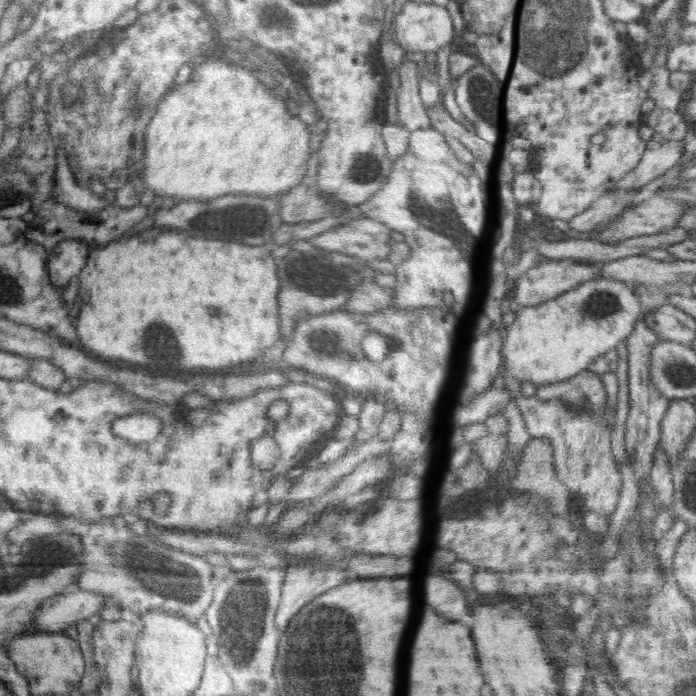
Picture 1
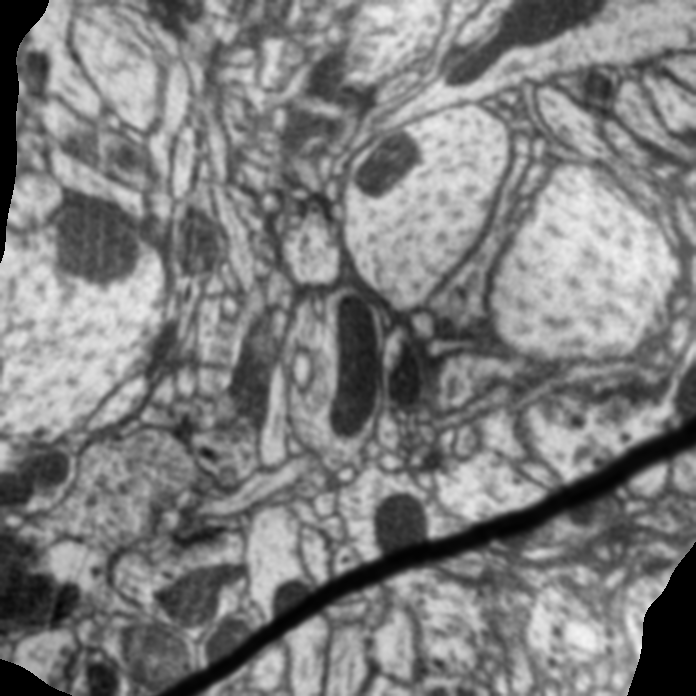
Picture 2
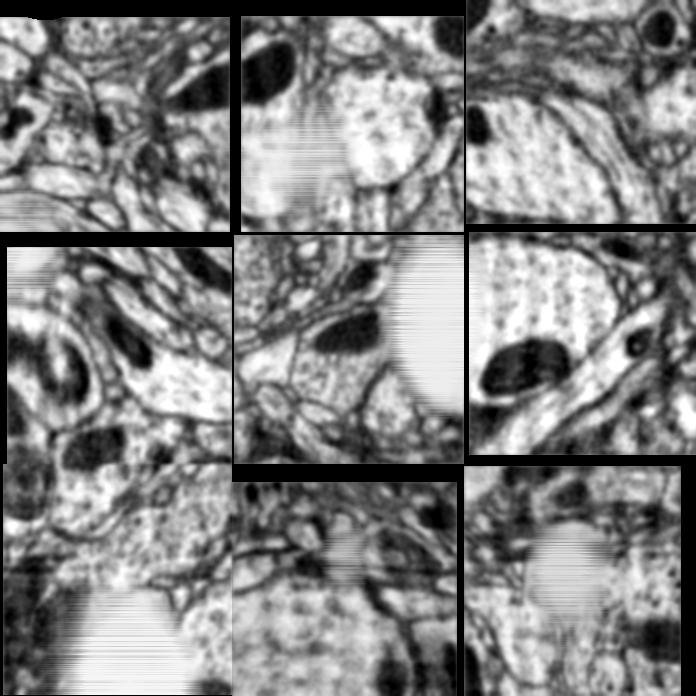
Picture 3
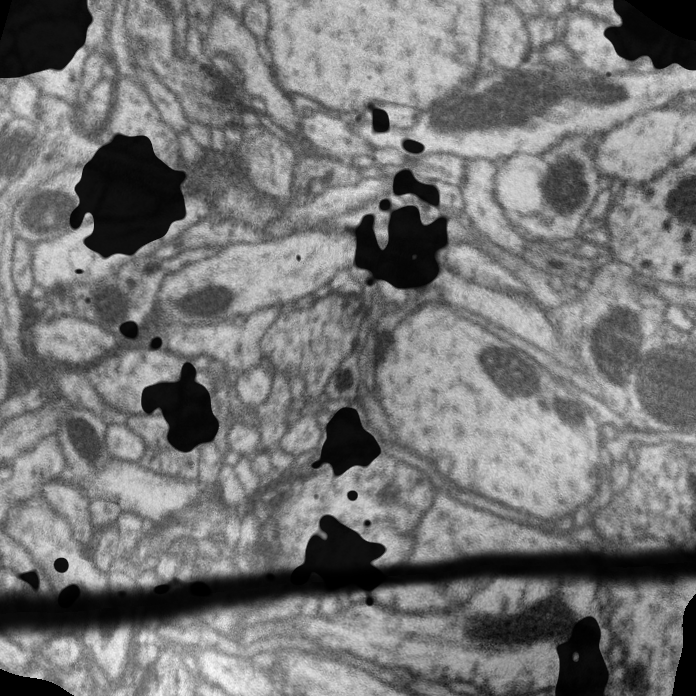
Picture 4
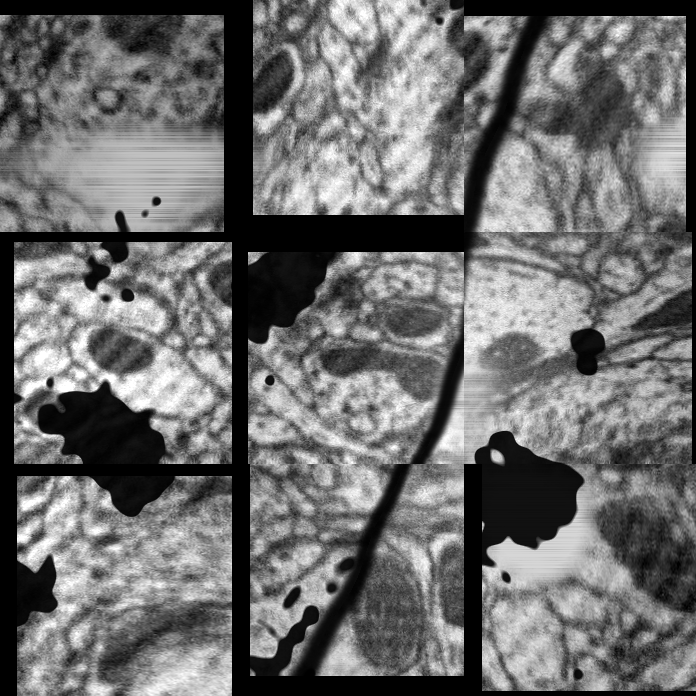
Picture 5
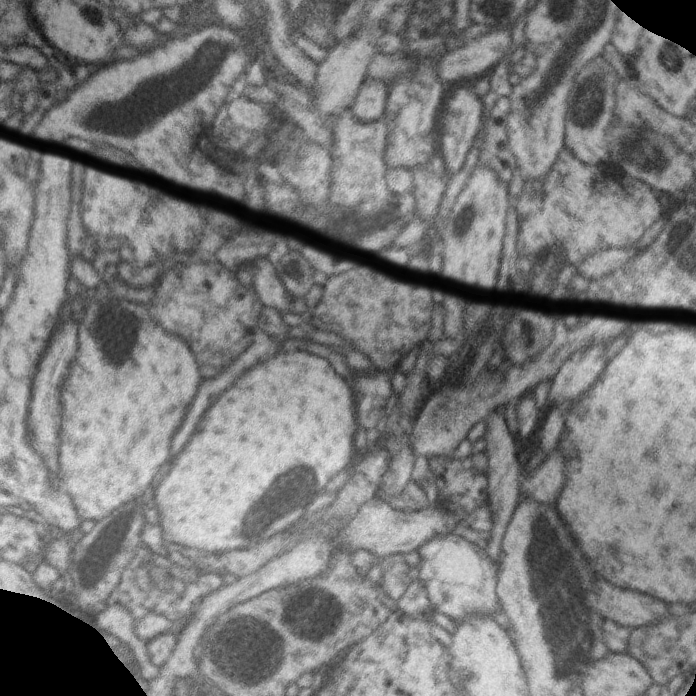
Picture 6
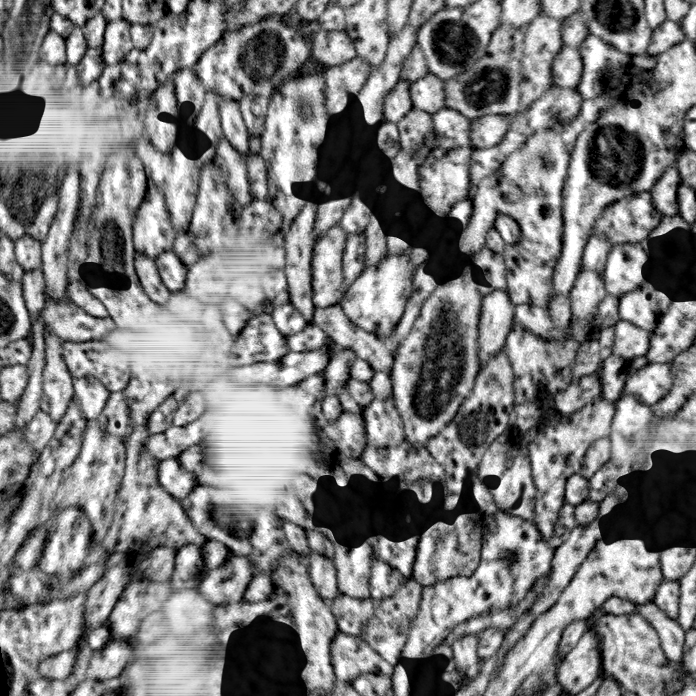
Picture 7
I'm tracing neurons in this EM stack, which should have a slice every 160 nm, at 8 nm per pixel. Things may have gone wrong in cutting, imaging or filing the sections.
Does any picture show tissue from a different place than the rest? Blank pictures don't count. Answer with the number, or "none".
7

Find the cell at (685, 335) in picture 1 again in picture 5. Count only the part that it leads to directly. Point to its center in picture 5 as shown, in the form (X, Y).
(51, 358)

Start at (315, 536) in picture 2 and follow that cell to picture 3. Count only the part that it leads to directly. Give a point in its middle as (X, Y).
(173, 335)

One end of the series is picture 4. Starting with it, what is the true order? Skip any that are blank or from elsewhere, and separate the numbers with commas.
4, 6, 3, 2, 5, 1

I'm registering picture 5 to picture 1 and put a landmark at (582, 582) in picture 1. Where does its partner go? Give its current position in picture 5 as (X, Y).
(108, 588)

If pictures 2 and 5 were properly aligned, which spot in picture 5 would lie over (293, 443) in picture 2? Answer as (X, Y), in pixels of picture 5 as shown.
(303, 411)

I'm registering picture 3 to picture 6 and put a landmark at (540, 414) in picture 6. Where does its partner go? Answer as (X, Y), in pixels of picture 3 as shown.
(309, 554)

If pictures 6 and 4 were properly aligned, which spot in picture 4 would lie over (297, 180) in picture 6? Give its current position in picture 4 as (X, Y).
(175, 481)

